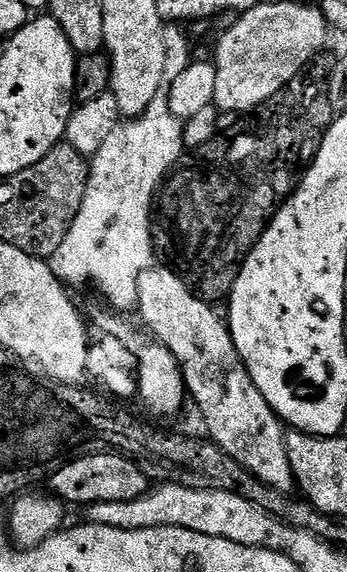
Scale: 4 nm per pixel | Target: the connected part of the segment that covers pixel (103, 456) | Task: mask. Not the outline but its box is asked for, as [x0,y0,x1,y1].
[50,452,150,505]

